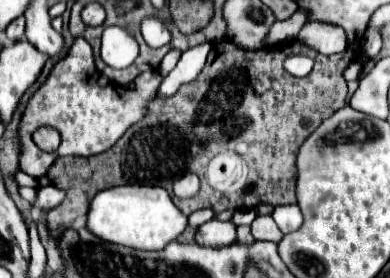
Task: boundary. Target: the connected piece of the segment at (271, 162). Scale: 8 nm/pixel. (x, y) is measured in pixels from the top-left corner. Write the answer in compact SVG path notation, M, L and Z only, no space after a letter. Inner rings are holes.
M228 41L228 45L222 45L214 51L214 61L208 59L206 67L198 75L196 81L192 81L186 87L180 87L176 95L172 97L160 97L156 95L152 103L148 103L146 117L140 123L134 123L122 137L116 147L92 155L92 157L60 157L48 171L48 177L52 183L66 191L66 199L62 205L48 211L48 227L52 231L58 231L60 227L70 227L72 221L80 215L86 215L90 209L90 203L98 191L104 191L114 185L126 185L126 183L138 183L138 185L160 185L170 191L172 195L172 183L182 177L184 173L196 173L200 177L200 191L192 199L176 199L176 207L190 215L196 209L212 207L216 211L224 209L242 209L242 207L256 207L260 203L272 203L272 205L286 205L296 203L296 155L298 147L302 145L302 139L308 137L308 127L302 127L304 119L312 121L312 127L318 127L324 119L336 113L336 109L348 105L346 95L348 87L342 77L348 63L352 63L360 55L356 45L348 45L346 51L338 55L320 55L314 49L304 49L298 41L284 41L274 47L266 47L260 51L240 51L236 43ZM288 55L308 55L314 59L314 69L310 75L298 79L284 71L282 61ZM260 75L268 75L272 79L272 87L258 95L254 91L254 81L260 79ZM208 165L216 165L216 169L210 169Z

